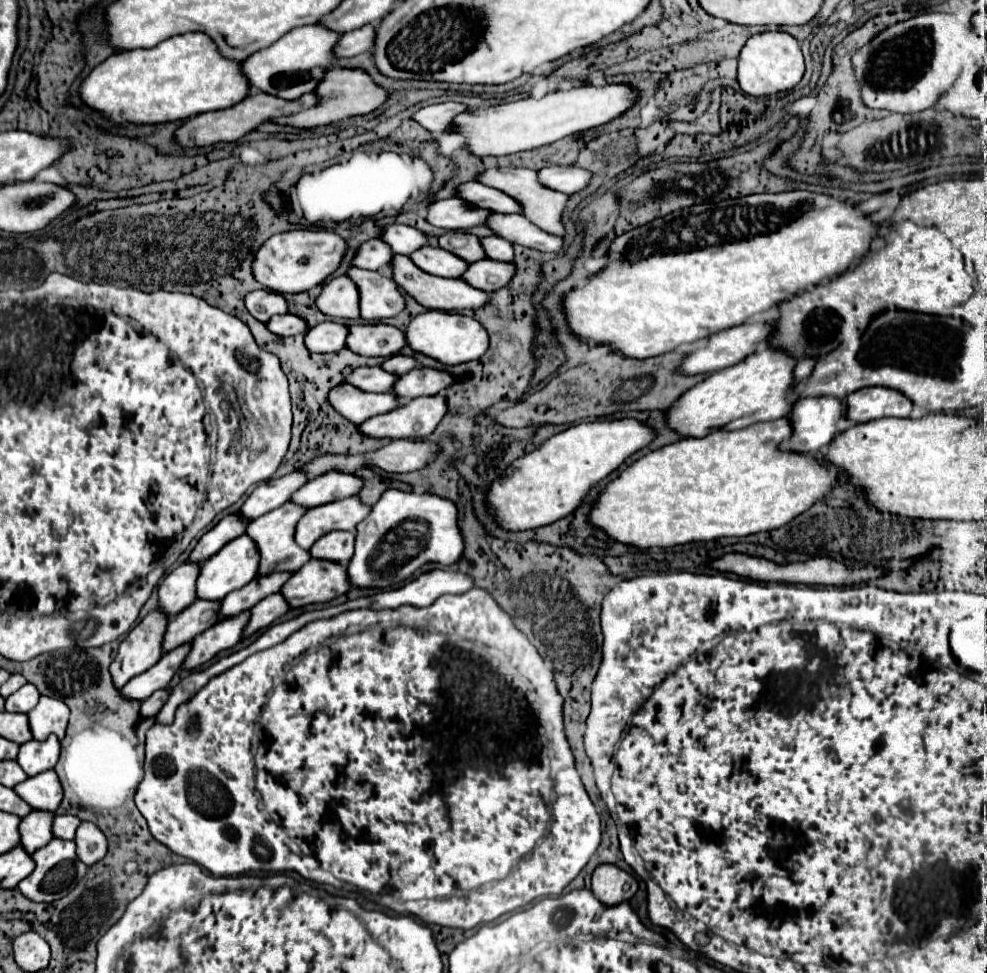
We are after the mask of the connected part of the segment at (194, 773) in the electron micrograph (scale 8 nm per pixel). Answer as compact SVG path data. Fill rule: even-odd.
M474 587L462 595L442 595L434 601L434 605L422 609L412 605L402 605L398 609L378 609L378 611L352 609L332 619L312 621L304 625L300 631L292 633L286 641L270 649L258 651L250 659L234 665L222 675L212 677L190 701L182 703L176 709L176 719L170 725L154 723L146 733L144 781L138 785L136 805L144 815L144 819L148 821L148 829L156 841L166 845L176 855L182 855L198 863L200 867L206 867L212 875L228 877L228 875L250 875L256 871L260 873L296 871L304 879L316 883L328 883L338 889L352 889L354 893L360 895L364 893L364 897L374 903L378 903L380 897L380 907L382 897L386 897L388 909L400 915L414 915L424 923L472 929L476 925L490 923L504 913L512 913L534 899L560 895L564 887L570 881L574 881L574 877L586 867L586 863L600 845L602 839L600 815L594 803L590 801L586 789L582 787L580 773L576 771L574 757L564 733L563 703L564 699L554 685L554 671L548 669L544 657L540 657L538 649L534 649L528 637L514 625L514 617L506 613L494 601L494 597L480 587ZM465 641L470 642L467 649L460 644ZM466 655L470 659L470 677L476 679L496 677L494 681L496 685L492 685L490 693L498 697L498 705L490 705L490 709L486 709L486 723L484 723L482 689L478 693L474 685L470 691L466 689ZM258 713L260 713L260 735L258 735L260 741L254 761L250 761L252 757L250 737L254 737ZM474 743L482 743L482 749L478 749L474 757L466 757L466 753L460 753L460 749L474 749ZM422 747L428 747L426 755ZM254 767L258 771L256 789L266 809L262 809L262 803L254 795ZM428 771L434 773L432 783L422 779L428 775Z

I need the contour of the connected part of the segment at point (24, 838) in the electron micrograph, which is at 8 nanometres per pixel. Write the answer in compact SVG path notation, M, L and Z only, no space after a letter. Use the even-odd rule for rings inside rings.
M32 811L26 815L20 823L20 843L28 853L34 853L36 849L44 847L52 839L52 821L54 813L42 813Z

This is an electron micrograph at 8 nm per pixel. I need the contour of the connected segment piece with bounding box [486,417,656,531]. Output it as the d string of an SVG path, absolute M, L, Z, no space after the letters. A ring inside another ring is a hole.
M632 417L612 421L598 419L572 425L550 437L532 453L514 461L506 473L492 483L486 497L488 507L496 515L498 523L510 531L524 531L554 523L574 513L596 483L616 471L630 455L648 447L654 437L656 431L652 427Z

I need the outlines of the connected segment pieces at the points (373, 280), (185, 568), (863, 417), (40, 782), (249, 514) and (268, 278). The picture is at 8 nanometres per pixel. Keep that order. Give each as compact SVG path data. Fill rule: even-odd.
M352 267L346 273L360 289L360 315L366 321L396 317L406 309L404 293L394 281L380 271L366 271Z
M186 561L180 567L176 567L162 583L158 589L160 595L160 609L168 615L174 617L182 609L194 603L194 585L200 573L200 565L194 561Z
M866 387L846 399L846 417L856 423L866 423L884 417L908 417L912 403L906 395L886 387Z
M54 769L46 773L38 773L38 777L28 777L26 781L18 783L14 791L32 805L32 809L46 809L56 811L62 801L62 783Z
M300 469L292 471L284 477L278 477L278 479L268 479L250 493L250 497L244 501L240 511L246 519L252 521L252 519L284 505L292 497L292 493L296 493L302 485L306 485L306 481L308 481L308 477Z
M294 229L270 237L256 253L254 277L272 291L278 293L302 293L324 283L344 259L348 243L328 229Z

